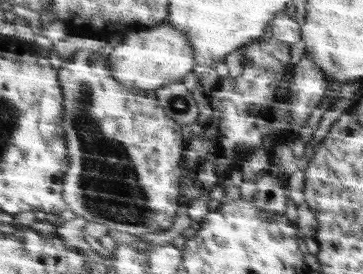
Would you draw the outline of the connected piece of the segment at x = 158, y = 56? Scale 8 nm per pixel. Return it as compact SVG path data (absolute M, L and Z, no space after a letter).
M163 21L161 24L149 27L137 27L124 35L124 39L119 43L109 56L110 65L113 67L114 77L133 90L154 91L156 88L174 82L180 82L192 69L194 69L194 50L190 47L187 35L172 24Z

